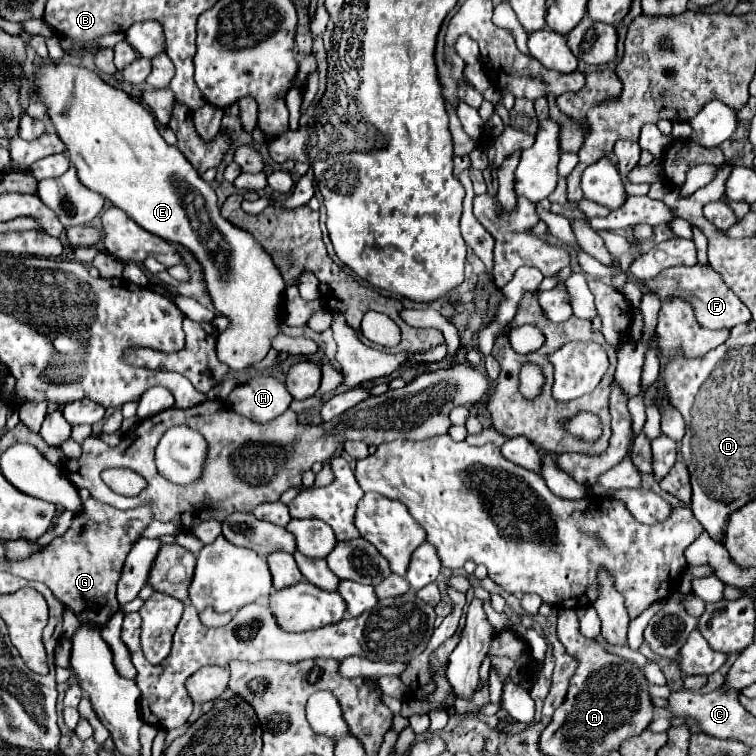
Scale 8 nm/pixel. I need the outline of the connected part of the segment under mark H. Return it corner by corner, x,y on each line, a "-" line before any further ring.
261,375
239,385
229,395
227,405
235,413
255,423
269,423
275,417
283,415
289,409
291,401
293,397
279,379
271,375

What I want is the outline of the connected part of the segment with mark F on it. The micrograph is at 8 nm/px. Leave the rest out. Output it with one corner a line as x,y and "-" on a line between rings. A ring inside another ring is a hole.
693,265
693,267
671,267
661,271
653,279
645,279
643,285
649,291
655,291
659,301
669,301
669,299
687,299
695,311
695,319
699,321
701,327
705,329
731,329
739,323
749,321
749,311
747,307
737,299
737,295
725,285
721,275
713,271
713,267
707,265

